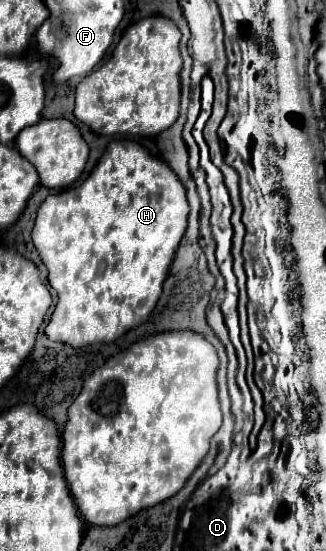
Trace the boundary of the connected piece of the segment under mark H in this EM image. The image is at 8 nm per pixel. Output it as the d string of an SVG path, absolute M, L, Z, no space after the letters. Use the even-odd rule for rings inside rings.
M111 141L99 163L79 187L49 195L35 219L33 245L49 271L49 283L57 291L59 301L45 327L53 341L71 347L87 347L93 343L111 343L129 329L143 323L153 311L177 245L187 229L187 193L171 173L171 167L153 157L135 141Z

